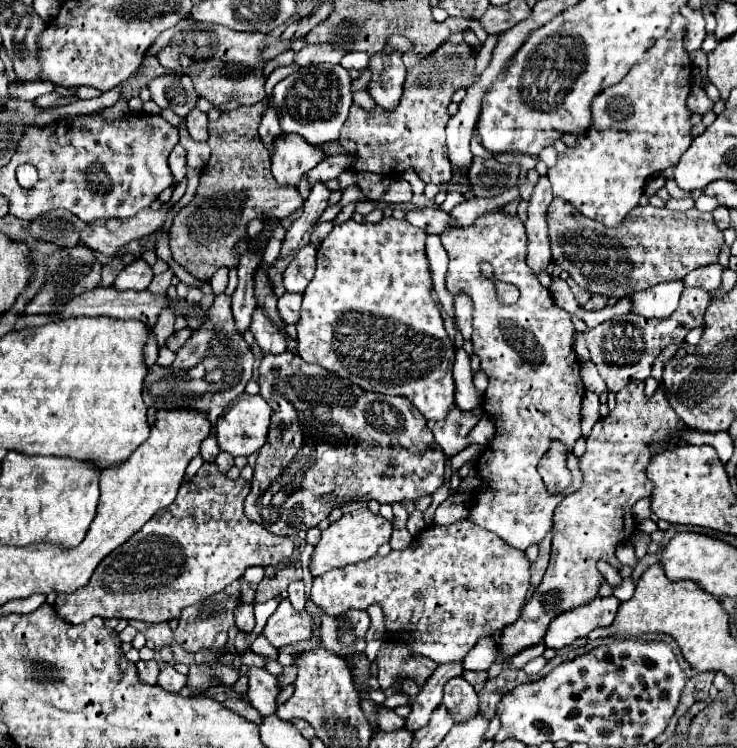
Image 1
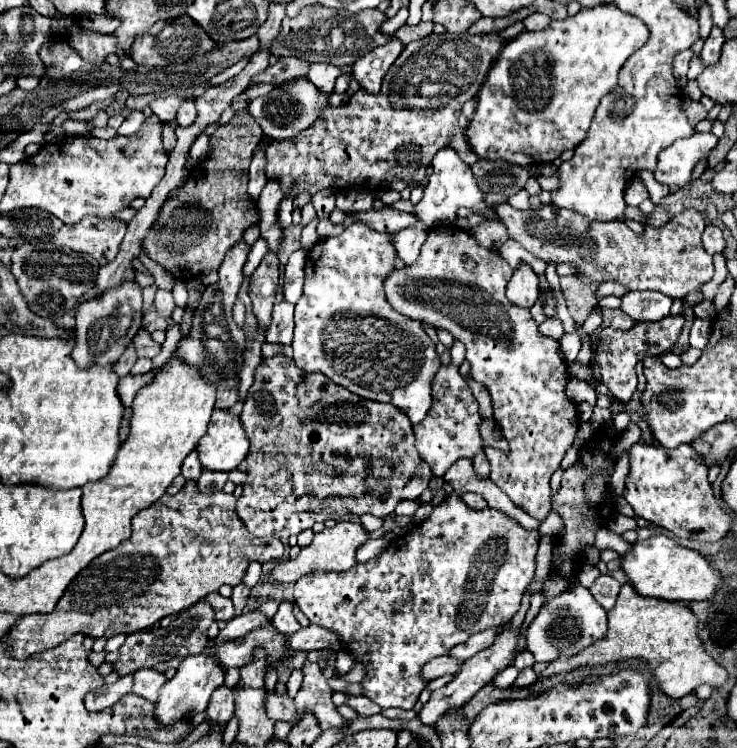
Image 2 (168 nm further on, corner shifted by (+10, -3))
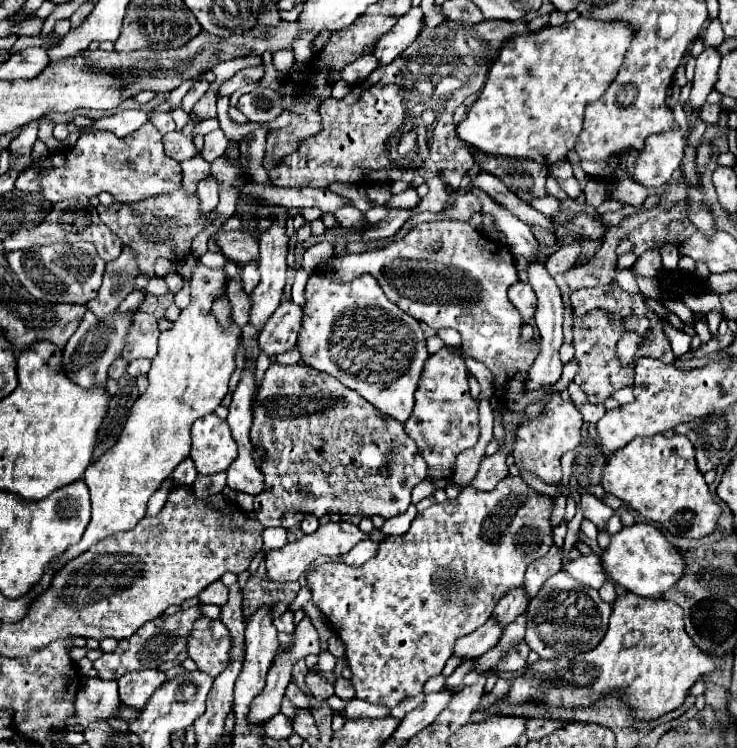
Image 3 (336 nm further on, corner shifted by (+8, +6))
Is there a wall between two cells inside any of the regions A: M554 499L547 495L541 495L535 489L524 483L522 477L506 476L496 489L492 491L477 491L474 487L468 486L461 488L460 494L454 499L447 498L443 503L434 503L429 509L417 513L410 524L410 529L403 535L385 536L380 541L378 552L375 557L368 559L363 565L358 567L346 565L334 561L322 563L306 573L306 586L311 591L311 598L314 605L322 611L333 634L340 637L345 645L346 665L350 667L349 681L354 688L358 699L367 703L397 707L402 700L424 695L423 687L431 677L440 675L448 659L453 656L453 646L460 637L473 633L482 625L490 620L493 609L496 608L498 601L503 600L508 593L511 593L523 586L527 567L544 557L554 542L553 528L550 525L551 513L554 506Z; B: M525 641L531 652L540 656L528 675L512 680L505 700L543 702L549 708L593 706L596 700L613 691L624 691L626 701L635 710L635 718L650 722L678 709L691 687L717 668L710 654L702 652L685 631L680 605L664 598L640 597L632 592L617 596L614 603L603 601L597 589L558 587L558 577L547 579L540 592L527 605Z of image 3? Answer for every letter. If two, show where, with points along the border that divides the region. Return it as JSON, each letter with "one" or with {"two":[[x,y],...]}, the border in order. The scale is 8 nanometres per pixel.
{"A":"one","B":{"two":[[611,604],[607,629],[596,646],[573,657],[564,656],[540,659]]}}

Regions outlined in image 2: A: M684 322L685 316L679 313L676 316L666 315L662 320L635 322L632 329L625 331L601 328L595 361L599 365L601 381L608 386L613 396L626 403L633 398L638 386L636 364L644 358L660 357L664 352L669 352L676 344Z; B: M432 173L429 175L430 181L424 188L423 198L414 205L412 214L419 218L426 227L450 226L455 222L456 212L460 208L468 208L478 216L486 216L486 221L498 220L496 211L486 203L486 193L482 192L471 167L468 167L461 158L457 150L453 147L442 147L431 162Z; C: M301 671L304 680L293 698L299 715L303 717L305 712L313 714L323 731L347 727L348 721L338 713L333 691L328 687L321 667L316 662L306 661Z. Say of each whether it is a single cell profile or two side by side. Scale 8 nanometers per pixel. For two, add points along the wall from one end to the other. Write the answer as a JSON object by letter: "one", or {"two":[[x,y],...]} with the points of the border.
{"A":"one","B":"one","C":"one"}

